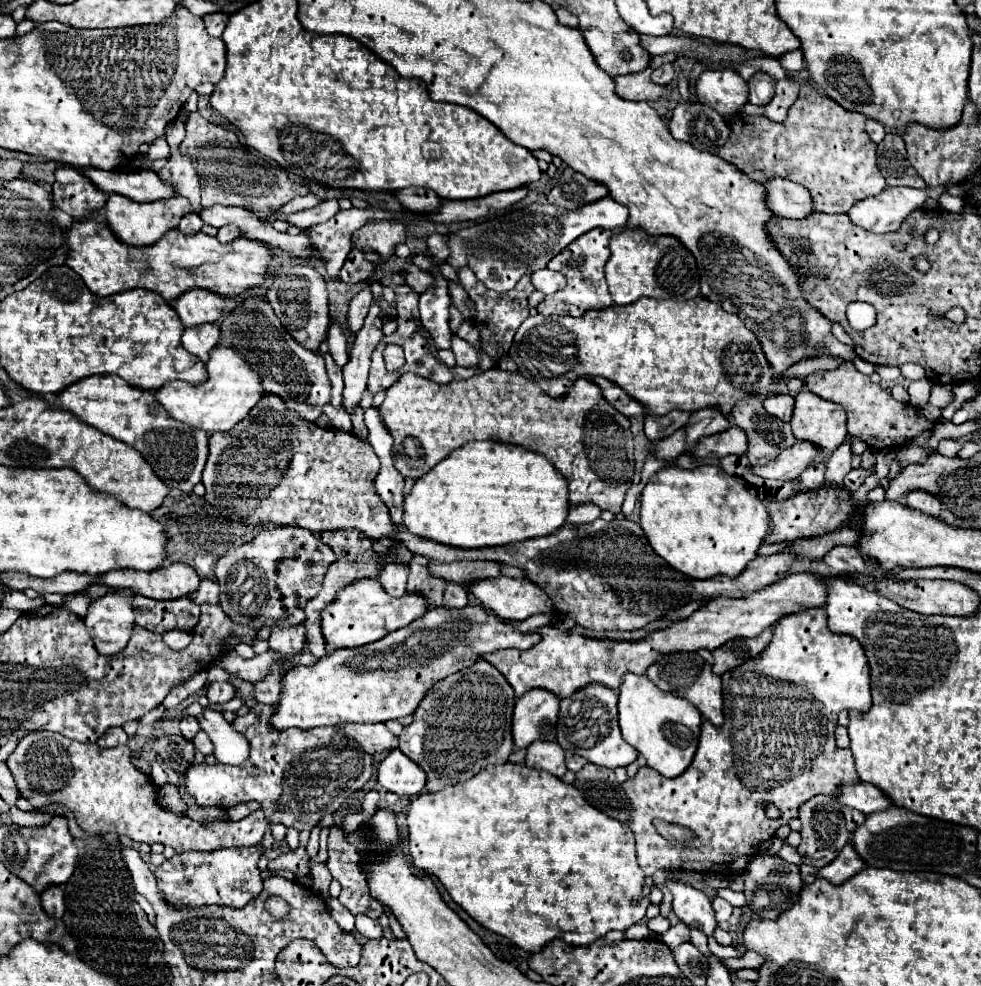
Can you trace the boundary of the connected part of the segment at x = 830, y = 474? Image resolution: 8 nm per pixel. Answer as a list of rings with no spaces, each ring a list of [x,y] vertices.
[[[848,436],[848,440],[826,462],[826,484],[828,486],[842,486],[844,476],[852,470],[850,460],[852,460],[852,452],[850,452],[850,436]]]

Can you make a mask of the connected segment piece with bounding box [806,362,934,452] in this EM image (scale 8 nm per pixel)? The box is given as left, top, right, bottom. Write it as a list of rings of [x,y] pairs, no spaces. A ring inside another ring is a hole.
[[[844,362],[838,370],[832,372],[808,376],[806,388],[824,400],[840,404],[848,416],[848,434],[864,440],[866,444],[870,444],[868,448],[876,452],[890,450],[904,440],[914,440],[922,432],[934,430],[934,424],[926,420],[922,410],[910,404],[896,402],[880,384],[874,384],[868,376],[860,374],[852,362]]]

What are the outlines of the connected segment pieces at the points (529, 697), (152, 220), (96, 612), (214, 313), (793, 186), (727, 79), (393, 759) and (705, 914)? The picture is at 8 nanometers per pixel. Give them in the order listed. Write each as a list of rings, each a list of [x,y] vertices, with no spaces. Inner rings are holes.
[[[530,690],[516,700],[512,738],[516,748],[528,748],[534,740],[554,740],[560,700],[546,690]]]
[[[178,195],[170,199],[150,202],[150,204],[136,204],[132,200],[124,200],[124,196],[112,196],[112,198],[108,198],[106,208],[104,208],[104,214],[106,214],[112,234],[120,242],[130,244],[130,246],[156,244],[160,240],[160,236],[164,236],[164,232],[176,228],[184,215],[193,212],[189,200]]]
[[[128,590],[110,592],[94,600],[88,608],[84,624],[102,656],[114,656],[122,652],[130,640],[134,616],[132,608],[128,608],[128,596],[132,596]]]
[[[192,290],[184,292],[180,300],[174,302],[174,308],[186,328],[194,328],[200,324],[214,324],[222,318],[224,310],[224,298],[214,296],[212,292],[204,290]]]
[[[776,178],[776,180],[768,180],[766,192],[768,192],[768,206],[784,218],[808,218],[810,214],[814,214],[814,206],[812,206],[812,196],[810,192],[796,184],[796,182],[788,182],[784,178]]]
[[[704,70],[696,82],[696,100],[716,108],[718,114],[736,114],[738,108],[748,100],[748,86],[734,70]]]
[[[396,750],[380,762],[378,784],[398,796],[416,796],[424,792],[426,772],[406,754]]]
[[[668,882],[668,888],[674,896],[672,910],[680,918],[680,922],[702,930],[706,936],[712,936],[716,928],[716,918],[710,898],[704,892],[680,882]]]

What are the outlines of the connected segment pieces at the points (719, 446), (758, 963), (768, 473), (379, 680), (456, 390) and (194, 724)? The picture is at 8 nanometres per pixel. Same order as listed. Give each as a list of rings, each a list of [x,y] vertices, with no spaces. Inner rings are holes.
[[[730,426],[728,430],[724,430],[720,434],[700,438],[700,442],[696,444],[694,450],[690,450],[690,454],[702,456],[702,458],[724,458],[728,454],[742,456],[746,452],[746,448],[748,448],[748,442],[746,442],[744,430]]]
[[[746,950],[744,958],[730,958],[730,960],[722,960],[724,964],[728,964],[730,968],[752,968],[752,970],[760,970],[764,964],[764,958],[760,954],[756,954],[754,950]]]
[[[796,442],[792,448],[786,448],[780,452],[774,460],[770,460],[764,466],[752,466],[752,472],[762,478],[772,478],[772,480],[796,480],[808,464],[816,456],[816,448],[812,444]]]
[[[484,606],[430,608],[410,626],[364,648],[342,648],[320,658],[312,666],[292,668],[284,676],[284,690],[272,726],[278,730],[332,726],[346,722],[376,724],[414,714],[420,700],[446,676],[472,666],[482,654],[504,648],[530,650],[540,632],[520,632],[502,622]]]
[[[500,368],[480,372],[468,380],[454,380],[452,384],[436,384],[428,378],[406,374],[400,376],[400,380],[392,388],[388,388],[386,400],[380,406],[380,418],[394,438],[394,466],[404,478],[416,480],[424,476],[452,450],[472,440],[506,442],[546,456],[548,462],[568,482],[570,506],[596,504],[602,510],[618,514],[622,510],[622,502],[634,474],[634,436],[630,432],[630,422],[624,414],[616,412],[616,408],[612,408],[612,404],[608,404],[600,396],[600,388],[588,384],[586,378],[576,380],[566,398],[550,398],[540,392],[540,388],[532,384],[532,380],[526,380],[524,376],[514,372],[504,372]]]
[[[188,716],[188,718],[182,718],[180,720],[180,732],[186,740],[192,740],[192,736],[196,736],[196,732],[200,730],[200,724],[194,716]]]

